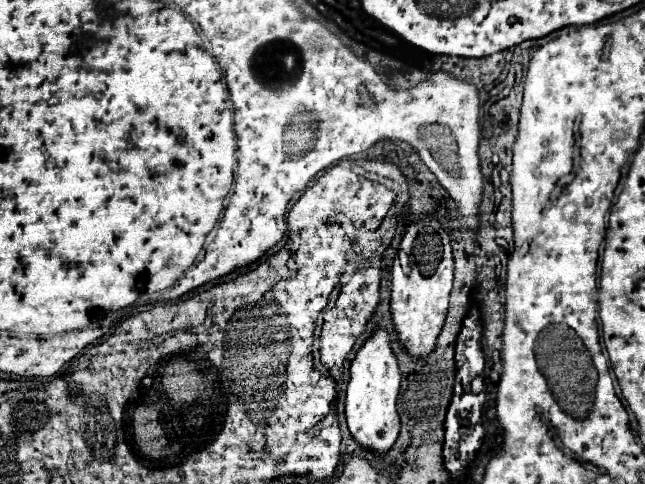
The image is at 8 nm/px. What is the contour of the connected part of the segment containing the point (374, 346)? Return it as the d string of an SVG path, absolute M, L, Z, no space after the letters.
M378 326L370 338L362 344L362 348L356 352L356 358L350 362L350 382L348 382L348 390L346 390L346 420L348 420L348 430L354 436L354 440L364 446L370 448L376 454L384 454L398 438L400 432L400 418L396 412L396 398L398 398L398 390L400 390L400 368L398 368L398 358L390 348L390 334L386 332L386 328Z

